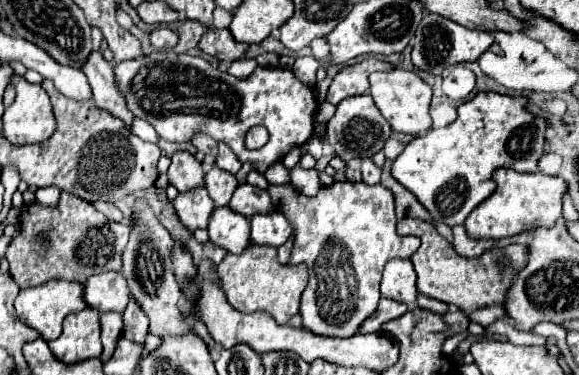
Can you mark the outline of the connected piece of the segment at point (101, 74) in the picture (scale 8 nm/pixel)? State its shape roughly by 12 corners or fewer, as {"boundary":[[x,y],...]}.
{"boundary":[[93,50],[83,74],[93,100],[127,126],[133,114],[115,90],[113,70],[99,50]]}

